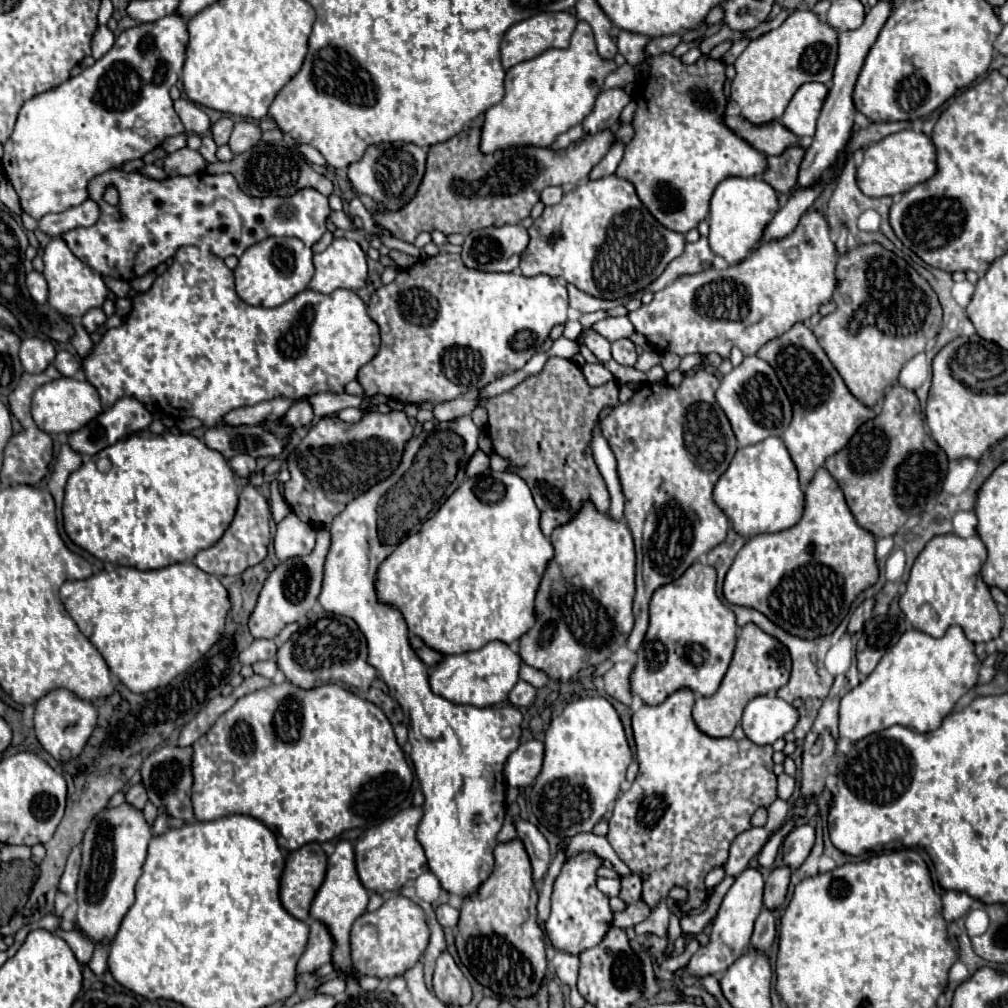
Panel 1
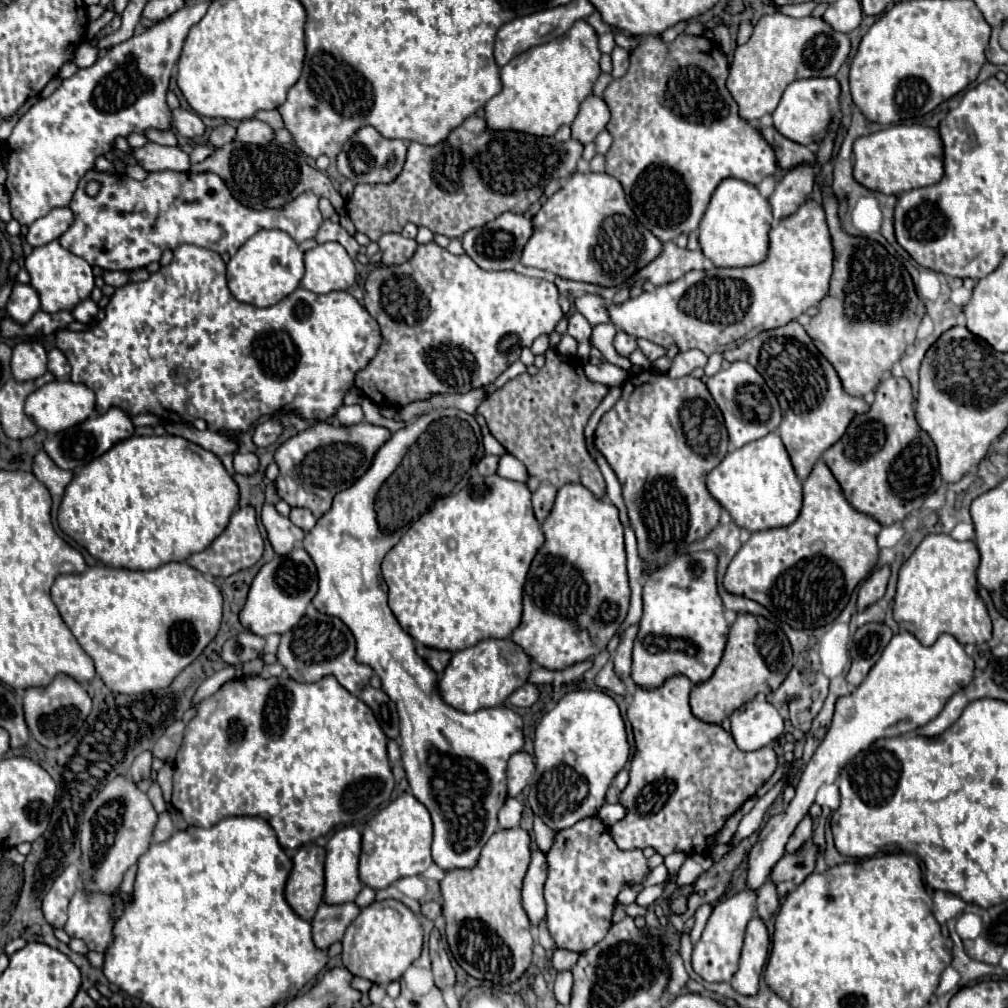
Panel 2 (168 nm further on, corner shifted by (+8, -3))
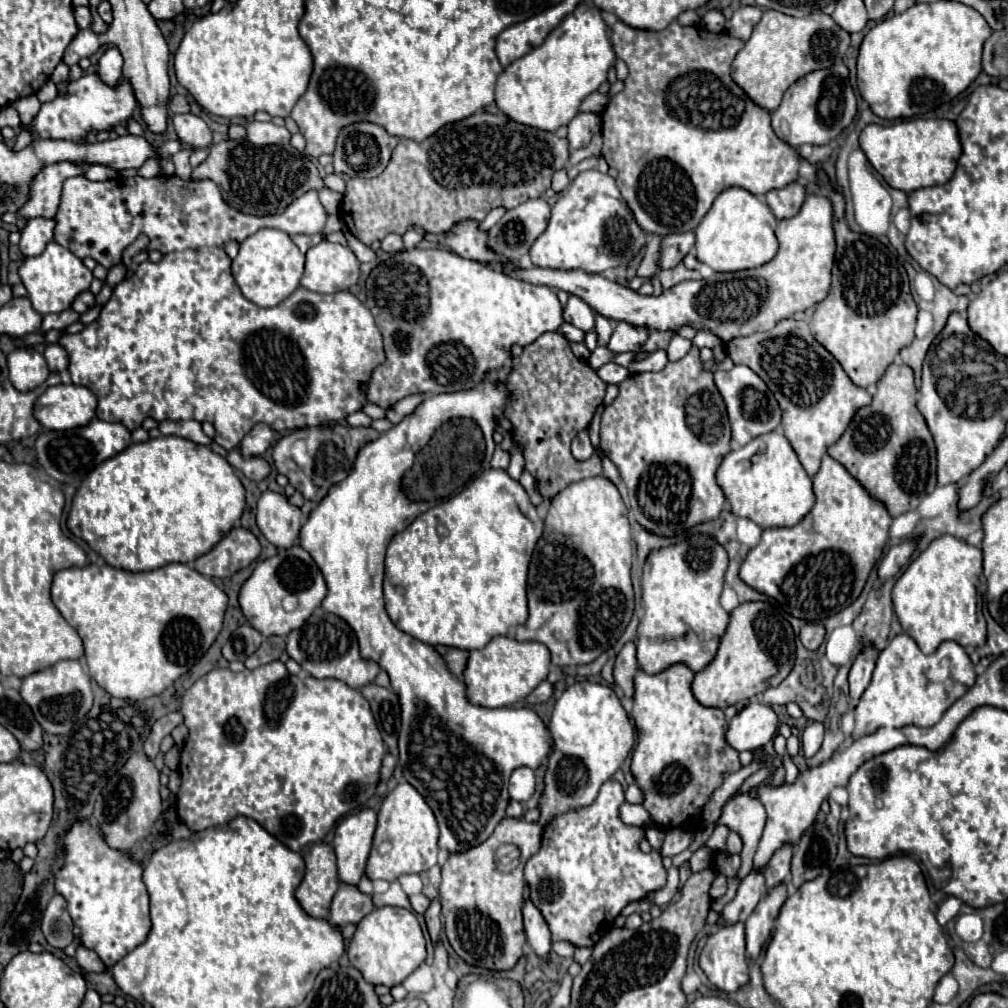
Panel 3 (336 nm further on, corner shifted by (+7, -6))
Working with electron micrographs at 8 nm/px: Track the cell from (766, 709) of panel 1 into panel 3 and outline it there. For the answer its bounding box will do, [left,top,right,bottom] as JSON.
[727,703,779,751]

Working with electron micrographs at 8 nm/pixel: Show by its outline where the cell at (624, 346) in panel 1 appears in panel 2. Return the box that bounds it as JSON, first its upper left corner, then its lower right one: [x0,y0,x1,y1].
[614,330,638,356]

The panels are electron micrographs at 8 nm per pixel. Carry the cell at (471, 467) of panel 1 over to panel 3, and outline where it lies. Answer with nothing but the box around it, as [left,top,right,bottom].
[491,447,509,469]

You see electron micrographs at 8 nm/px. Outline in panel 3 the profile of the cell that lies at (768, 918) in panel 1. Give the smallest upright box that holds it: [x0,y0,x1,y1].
[765,847,791,891]

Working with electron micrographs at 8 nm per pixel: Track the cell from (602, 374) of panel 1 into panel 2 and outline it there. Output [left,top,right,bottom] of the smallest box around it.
[584,362,628,388]

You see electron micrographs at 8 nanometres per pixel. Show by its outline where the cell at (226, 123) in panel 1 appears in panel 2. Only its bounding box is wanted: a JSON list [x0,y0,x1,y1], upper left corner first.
[210,124,236,146]

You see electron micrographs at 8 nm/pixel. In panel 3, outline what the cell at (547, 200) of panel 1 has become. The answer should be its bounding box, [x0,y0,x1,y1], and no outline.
[553,169,569,193]

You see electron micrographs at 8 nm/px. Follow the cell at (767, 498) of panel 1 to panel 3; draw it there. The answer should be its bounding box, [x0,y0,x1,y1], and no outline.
[717,431,815,529]

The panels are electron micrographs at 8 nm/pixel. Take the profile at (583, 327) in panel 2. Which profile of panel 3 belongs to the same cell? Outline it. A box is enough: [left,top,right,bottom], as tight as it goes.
[563,295,595,331]

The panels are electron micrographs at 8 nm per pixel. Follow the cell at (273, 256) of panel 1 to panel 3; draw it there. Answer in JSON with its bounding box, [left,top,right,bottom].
[233,229,305,307]

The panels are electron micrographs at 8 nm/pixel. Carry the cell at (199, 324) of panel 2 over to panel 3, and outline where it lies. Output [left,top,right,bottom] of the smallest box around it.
[59,249,385,451]

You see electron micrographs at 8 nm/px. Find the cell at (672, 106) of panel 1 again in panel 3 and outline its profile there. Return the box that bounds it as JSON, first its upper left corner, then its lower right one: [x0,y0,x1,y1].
[601,21,799,235]

